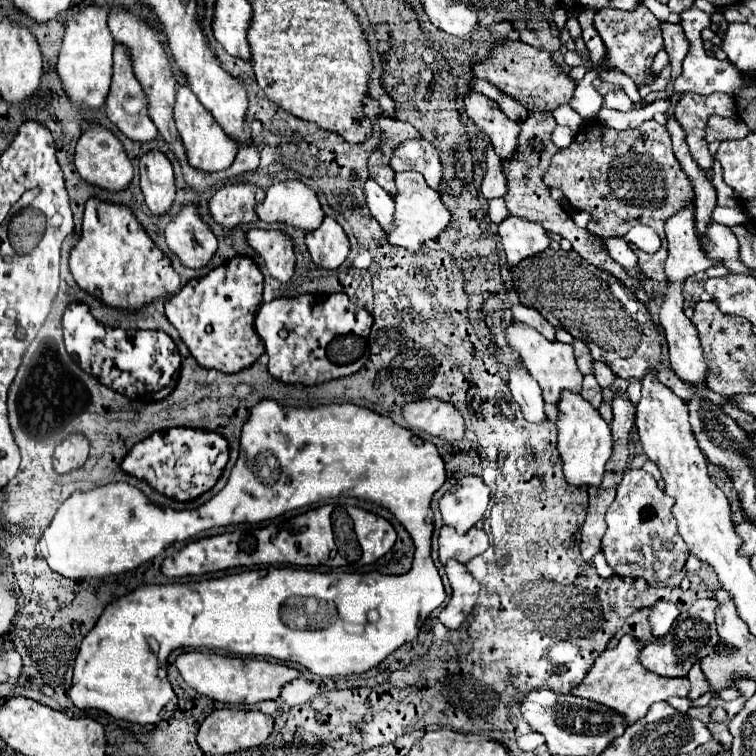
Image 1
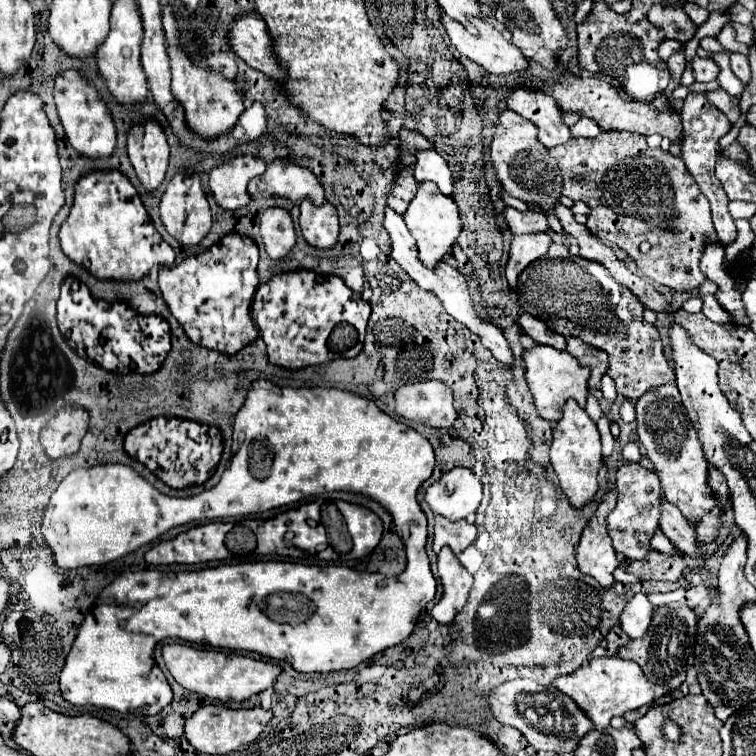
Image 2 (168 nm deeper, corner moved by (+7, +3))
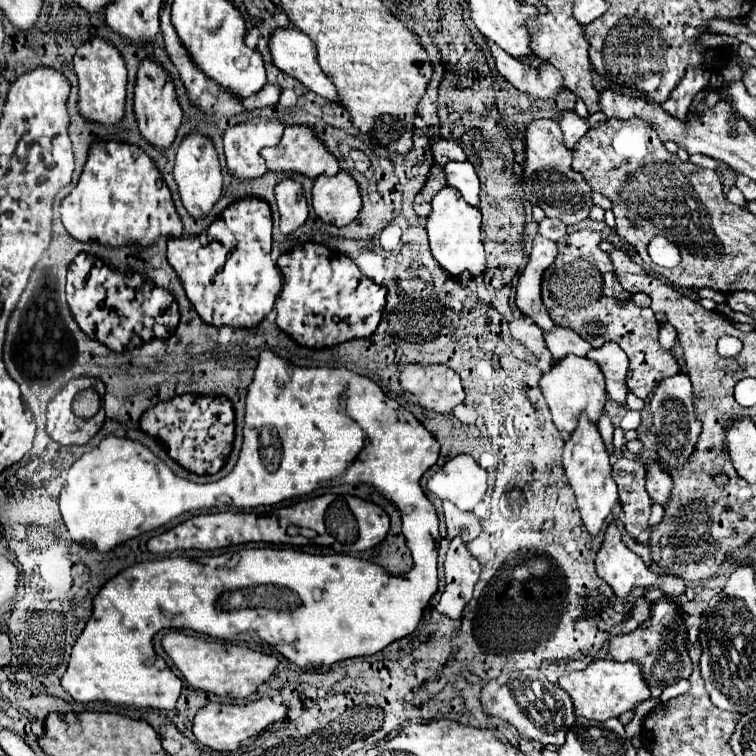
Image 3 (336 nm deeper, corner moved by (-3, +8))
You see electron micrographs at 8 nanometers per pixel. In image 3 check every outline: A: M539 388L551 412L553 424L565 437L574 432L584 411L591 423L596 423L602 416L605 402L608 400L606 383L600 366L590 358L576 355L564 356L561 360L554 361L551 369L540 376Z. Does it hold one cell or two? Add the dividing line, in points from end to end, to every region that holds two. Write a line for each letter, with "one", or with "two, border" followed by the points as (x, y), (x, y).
A: one

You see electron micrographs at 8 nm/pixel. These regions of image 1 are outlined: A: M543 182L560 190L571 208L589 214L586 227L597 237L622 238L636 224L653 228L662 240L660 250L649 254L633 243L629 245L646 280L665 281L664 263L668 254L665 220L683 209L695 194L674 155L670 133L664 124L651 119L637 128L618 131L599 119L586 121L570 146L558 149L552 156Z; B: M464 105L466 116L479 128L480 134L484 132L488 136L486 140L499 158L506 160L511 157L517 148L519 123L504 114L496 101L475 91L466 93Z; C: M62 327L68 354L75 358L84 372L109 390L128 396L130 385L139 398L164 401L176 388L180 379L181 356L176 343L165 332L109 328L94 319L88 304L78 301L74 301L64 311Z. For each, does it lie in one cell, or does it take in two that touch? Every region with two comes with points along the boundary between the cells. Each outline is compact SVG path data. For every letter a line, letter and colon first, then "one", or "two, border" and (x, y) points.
A: one
B: one
C: one

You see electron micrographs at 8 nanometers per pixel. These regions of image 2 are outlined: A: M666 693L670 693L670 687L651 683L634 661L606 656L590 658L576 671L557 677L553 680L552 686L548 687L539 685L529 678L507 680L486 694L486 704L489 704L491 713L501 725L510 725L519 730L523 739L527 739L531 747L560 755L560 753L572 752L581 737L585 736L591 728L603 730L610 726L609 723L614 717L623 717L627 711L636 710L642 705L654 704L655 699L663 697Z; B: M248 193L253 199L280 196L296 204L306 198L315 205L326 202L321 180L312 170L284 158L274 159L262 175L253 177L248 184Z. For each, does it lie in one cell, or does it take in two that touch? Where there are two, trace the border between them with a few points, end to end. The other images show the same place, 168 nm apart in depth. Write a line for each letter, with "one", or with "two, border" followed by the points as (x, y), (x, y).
A: two, border (552, 687), (566, 694), (594, 727)
B: one

